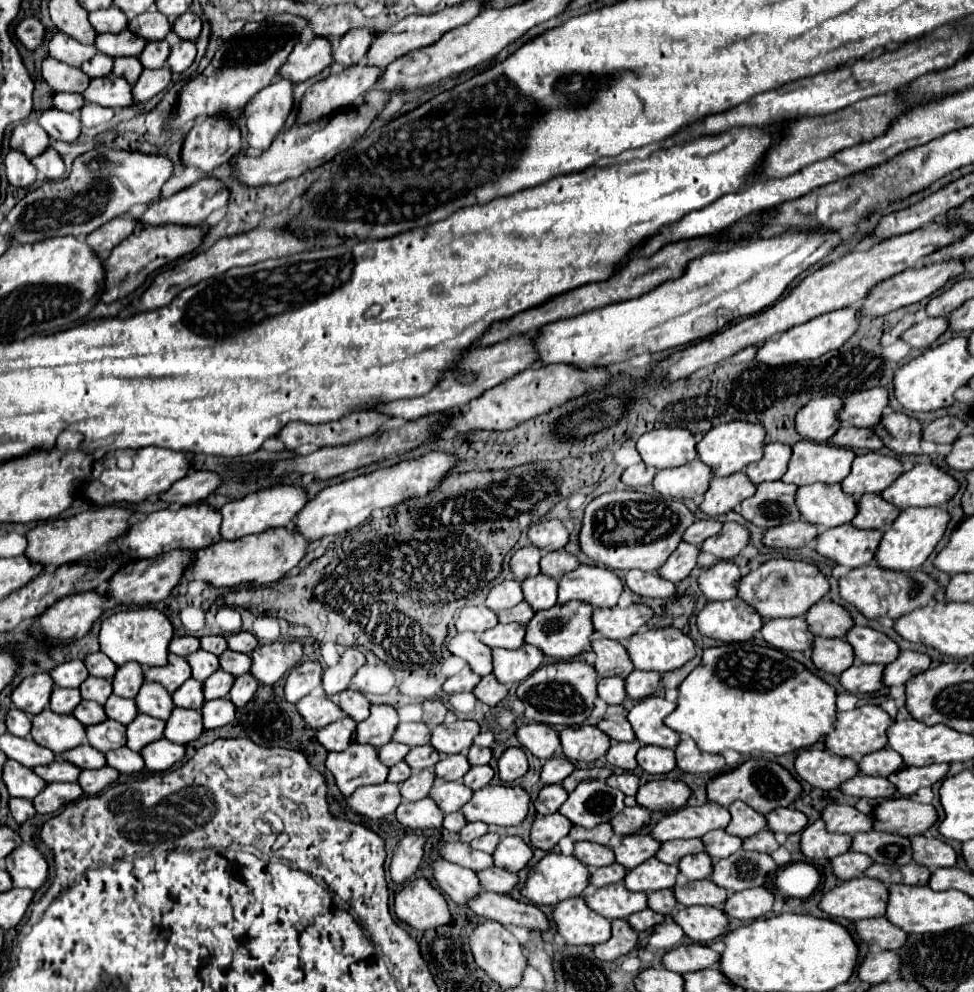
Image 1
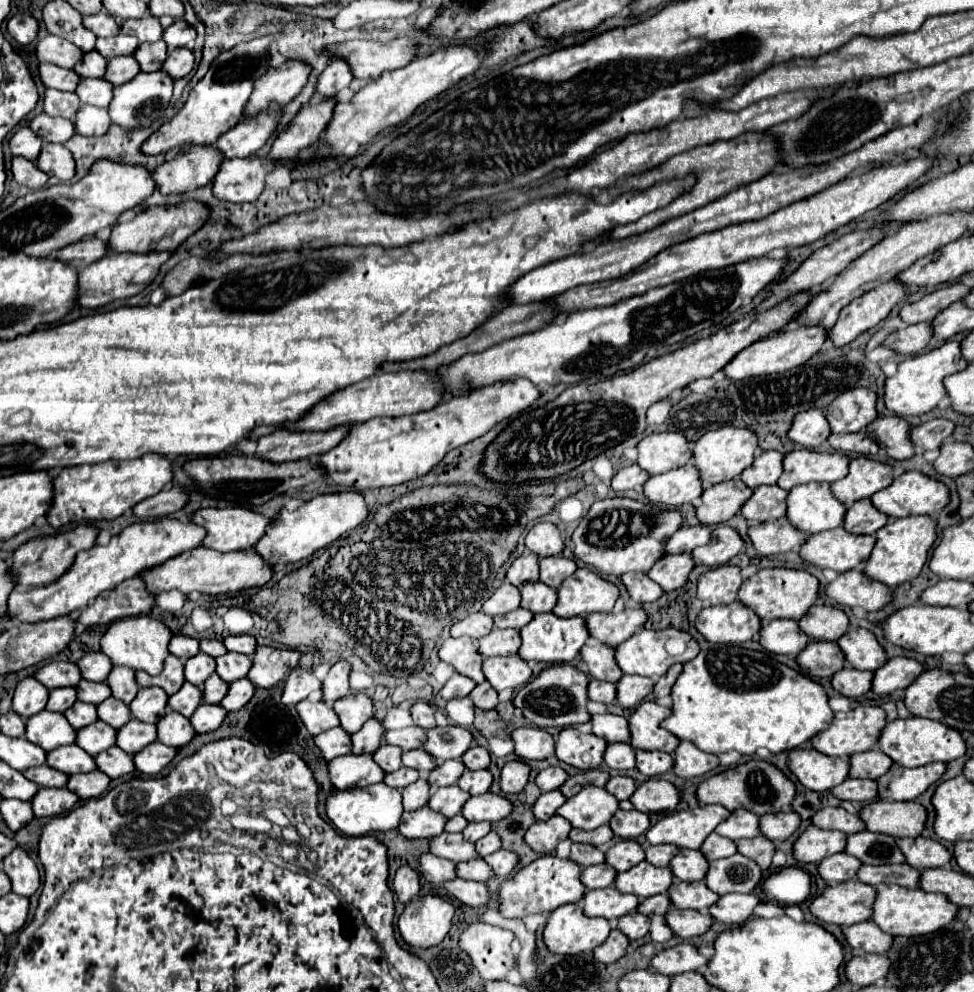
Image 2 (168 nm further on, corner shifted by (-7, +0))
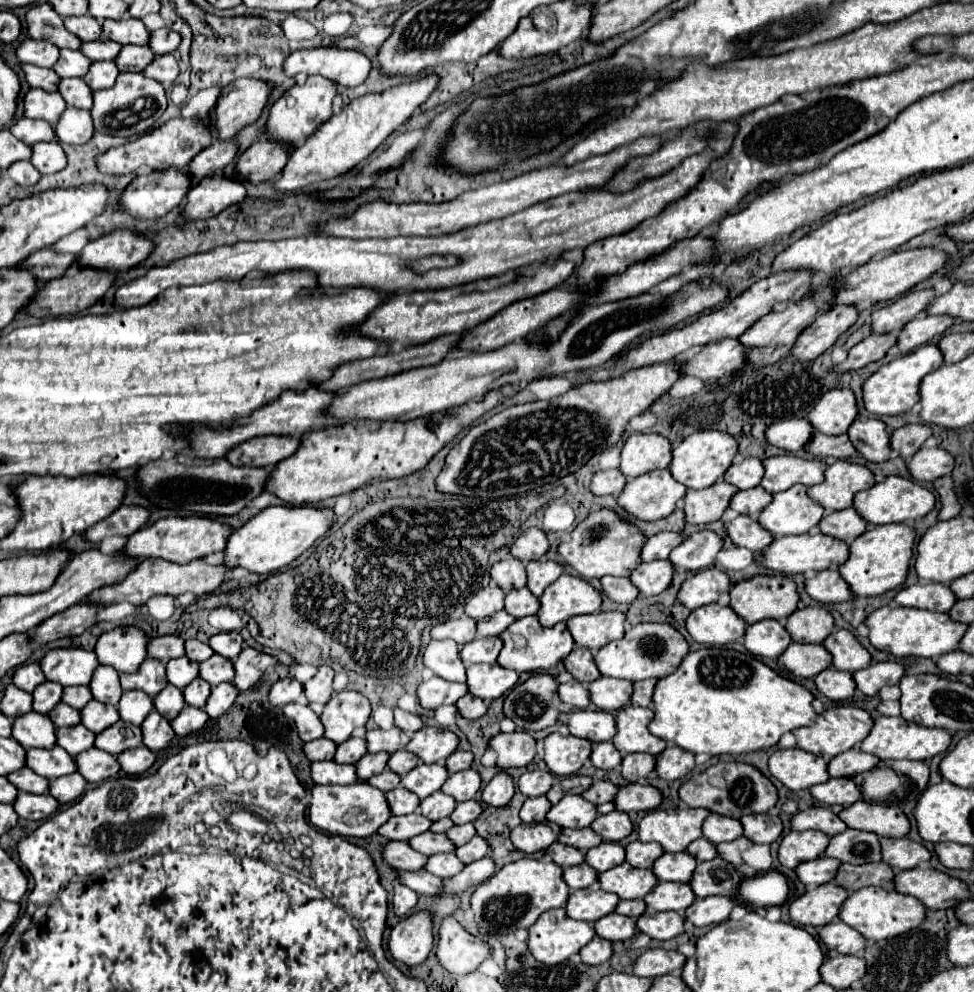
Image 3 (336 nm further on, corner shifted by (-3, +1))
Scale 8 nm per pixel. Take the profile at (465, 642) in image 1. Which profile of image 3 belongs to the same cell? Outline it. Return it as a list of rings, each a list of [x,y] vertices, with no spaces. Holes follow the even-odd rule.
[[[432,640],[424,650],[422,662],[444,680],[466,682],[466,668],[458,660],[458,644],[454,640]]]

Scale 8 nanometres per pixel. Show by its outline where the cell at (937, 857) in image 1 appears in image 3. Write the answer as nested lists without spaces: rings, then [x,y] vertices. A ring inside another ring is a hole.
[[[880,838],[882,862],[892,870],[910,870],[930,860],[930,852],[908,838]]]

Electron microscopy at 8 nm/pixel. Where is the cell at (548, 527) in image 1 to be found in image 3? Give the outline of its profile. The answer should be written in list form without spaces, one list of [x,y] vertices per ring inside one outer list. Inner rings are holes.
[[[540,528],[524,530],[518,536],[518,540],[510,546],[510,554],[524,564],[530,560],[542,558],[546,554],[546,550],[548,550],[548,538]]]

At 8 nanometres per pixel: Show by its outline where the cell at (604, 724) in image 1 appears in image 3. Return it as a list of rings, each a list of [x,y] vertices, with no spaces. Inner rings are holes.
[[[574,710],[566,716],[566,726],[572,736],[586,738],[592,744],[614,738],[614,716],[602,710]]]

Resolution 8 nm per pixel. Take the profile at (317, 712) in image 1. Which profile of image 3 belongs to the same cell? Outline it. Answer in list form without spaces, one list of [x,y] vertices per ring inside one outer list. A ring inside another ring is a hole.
[[[286,704],[282,712],[296,724],[302,742],[312,742],[324,734],[320,718],[306,704]]]

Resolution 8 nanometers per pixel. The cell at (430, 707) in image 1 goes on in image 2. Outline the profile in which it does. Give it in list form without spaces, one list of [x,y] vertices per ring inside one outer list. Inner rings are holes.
[[[416,701],[416,705],[410,707],[410,713],[412,713],[412,719],[418,727],[422,727],[422,729],[434,729],[436,727],[436,719],[434,719],[434,711],[432,711],[430,703]]]

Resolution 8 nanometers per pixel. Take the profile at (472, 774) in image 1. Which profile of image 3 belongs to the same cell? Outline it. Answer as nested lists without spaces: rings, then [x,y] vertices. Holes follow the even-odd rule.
[[[474,768],[462,770],[458,774],[450,774],[448,780],[442,784],[442,792],[452,796],[456,802],[472,800],[480,788],[480,776]]]

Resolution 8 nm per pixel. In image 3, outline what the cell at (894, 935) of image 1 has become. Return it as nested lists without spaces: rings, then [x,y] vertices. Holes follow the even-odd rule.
[[[834,920],[822,926],[818,936],[828,950],[836,950],[840,954],[852,954],[852,956],[862,956],[864,952],[866,940],[862,940],[862,936],[854,932],[854,928],[850,928],[848,924],[842,924],[842,920]]]

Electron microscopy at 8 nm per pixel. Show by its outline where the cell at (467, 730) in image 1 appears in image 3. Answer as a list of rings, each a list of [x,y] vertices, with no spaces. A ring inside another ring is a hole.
[[[424,726],[414,732],[406,750],[416,754],[424,764],[440,764],[456,750],[458,736],[448,730],[440,730],[434,726]]]

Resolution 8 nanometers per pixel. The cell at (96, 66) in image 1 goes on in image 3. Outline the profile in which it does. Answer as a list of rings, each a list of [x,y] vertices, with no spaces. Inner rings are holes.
[[[60,50],[60,58],[52,68],[60,78],[74,78],[74,76],[82,78],[88,72],[90,64],[92,62],[86,56],[80,56],[80,52]]]

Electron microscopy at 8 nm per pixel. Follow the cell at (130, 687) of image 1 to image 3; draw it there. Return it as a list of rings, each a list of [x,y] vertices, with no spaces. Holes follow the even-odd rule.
[[[98,666],[94,676],[92,676],[92,682],[88,686],[90,686],[90,692],[92,692],[94,700],[104,702],[104,704],[116,706],[120,696],[122,696],[118,672],[110,666]]]

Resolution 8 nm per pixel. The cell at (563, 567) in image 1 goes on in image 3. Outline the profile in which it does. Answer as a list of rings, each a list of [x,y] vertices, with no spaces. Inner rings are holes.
[[[540,558],[540,560],[532,560],[528,562],[526,566],[526,572],[528,572],[528,582],[526,582],[526,588],[536,596],[540,598],[544,588],[548,588],[554,580],[558,580],[558,576],[564,572],[562,566],[558,562],[552,562],[548,558]]]

